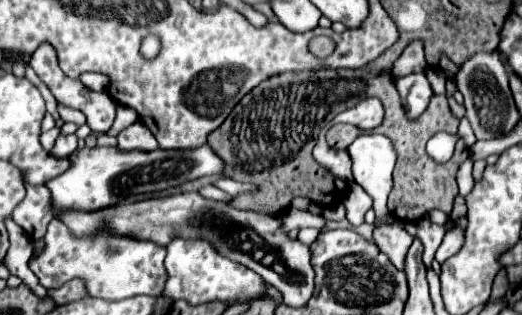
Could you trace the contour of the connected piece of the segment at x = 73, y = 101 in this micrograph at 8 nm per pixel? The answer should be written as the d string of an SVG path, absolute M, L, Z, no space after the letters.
M42 42L38 46L38 50L32 54L30 66L36 70L36 74L42 78L42 82L50 88L50 92L56 96L56 100L64 106L76 108L86 116L86 124L92 128L92 132L108 132L112 128L112 122L116 118L116 102L110 98L108 92L92 92L88 90L80 80L70 80L58 66L58 58L56 58L56 50L48 44Z

